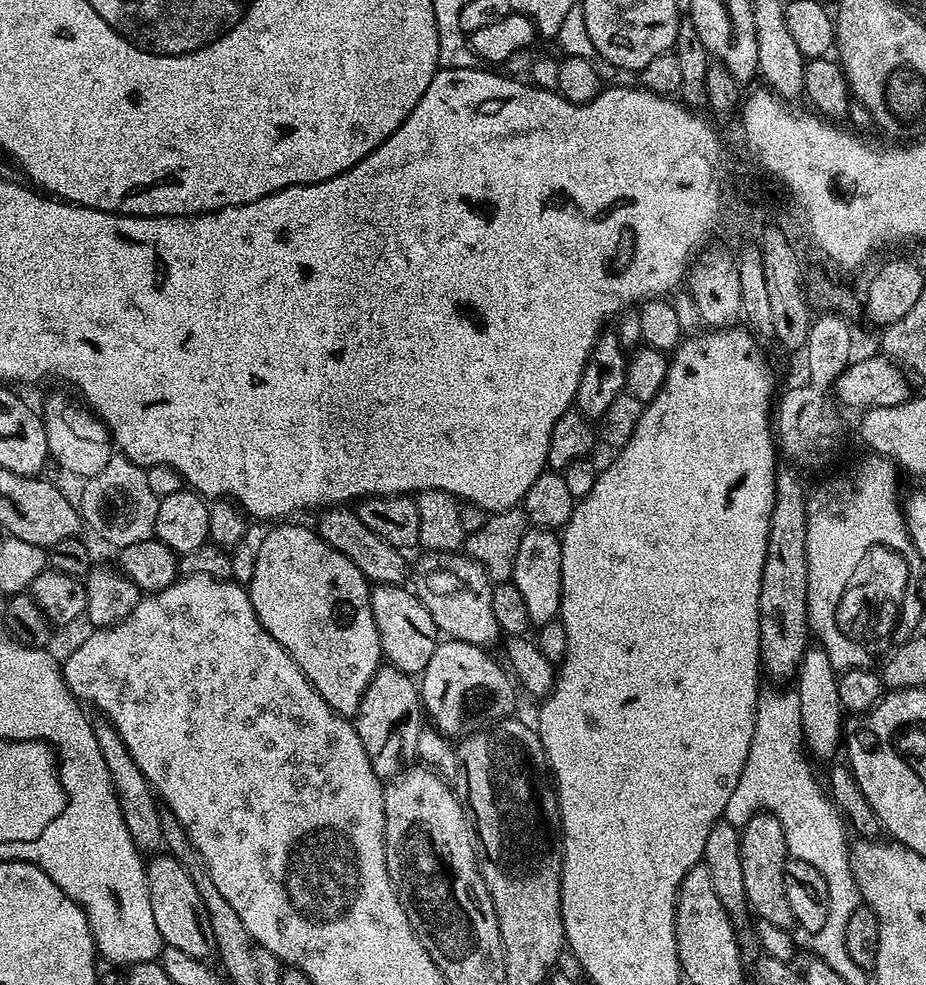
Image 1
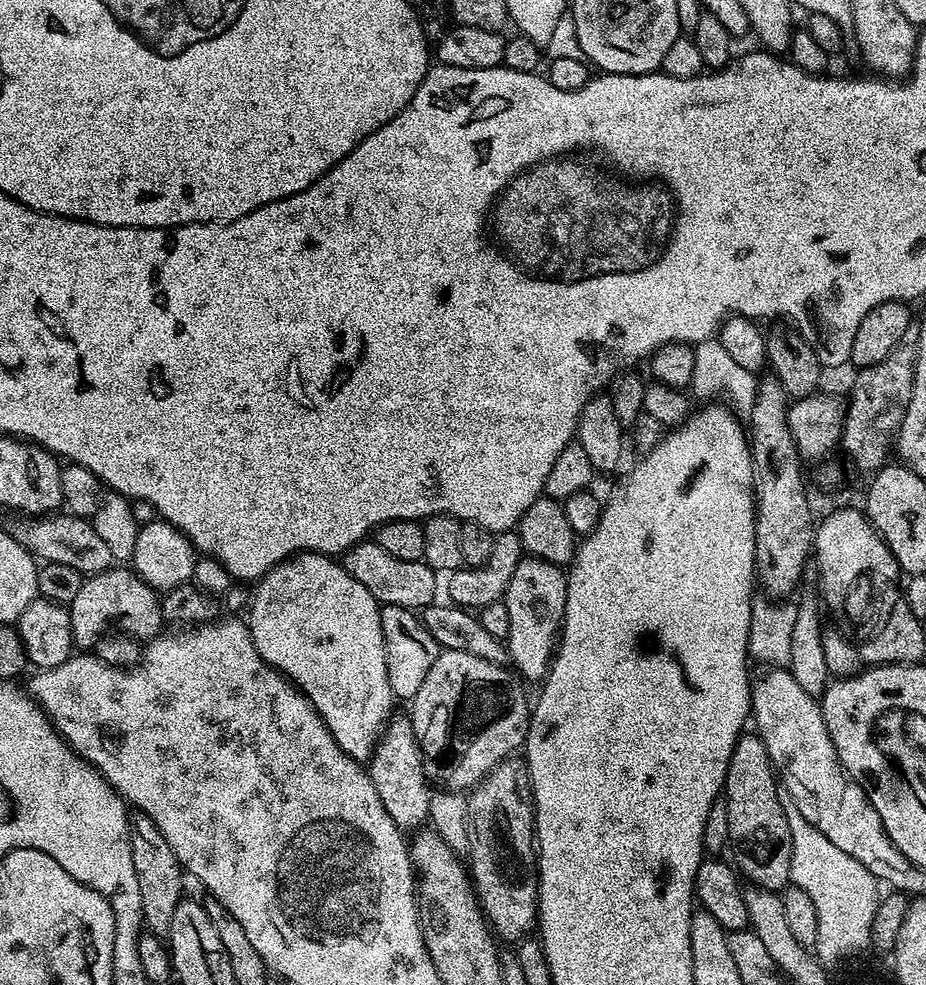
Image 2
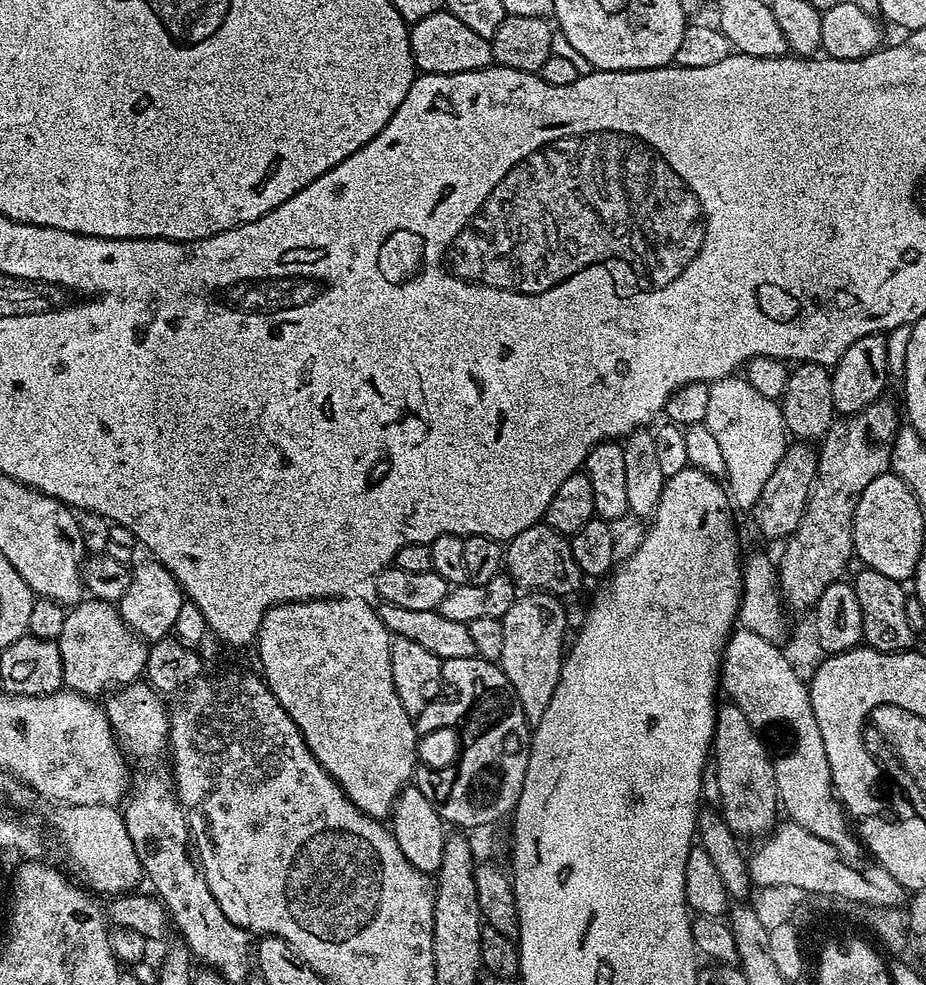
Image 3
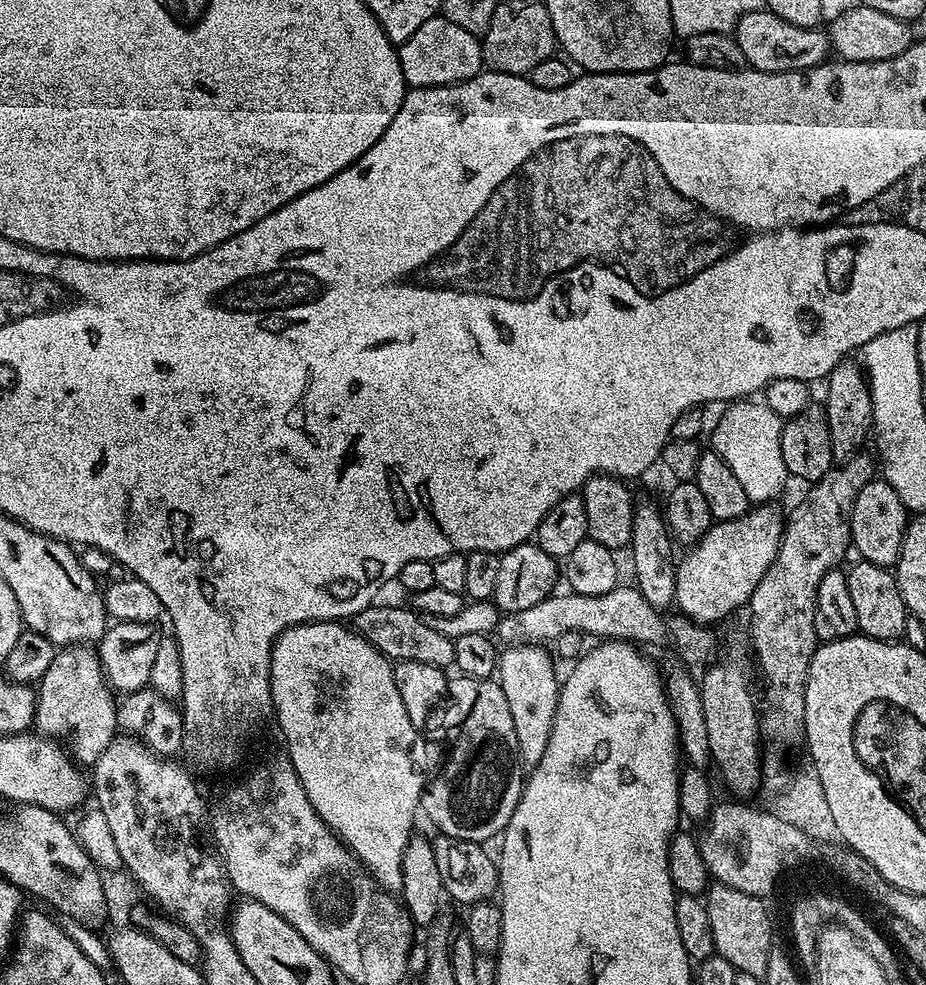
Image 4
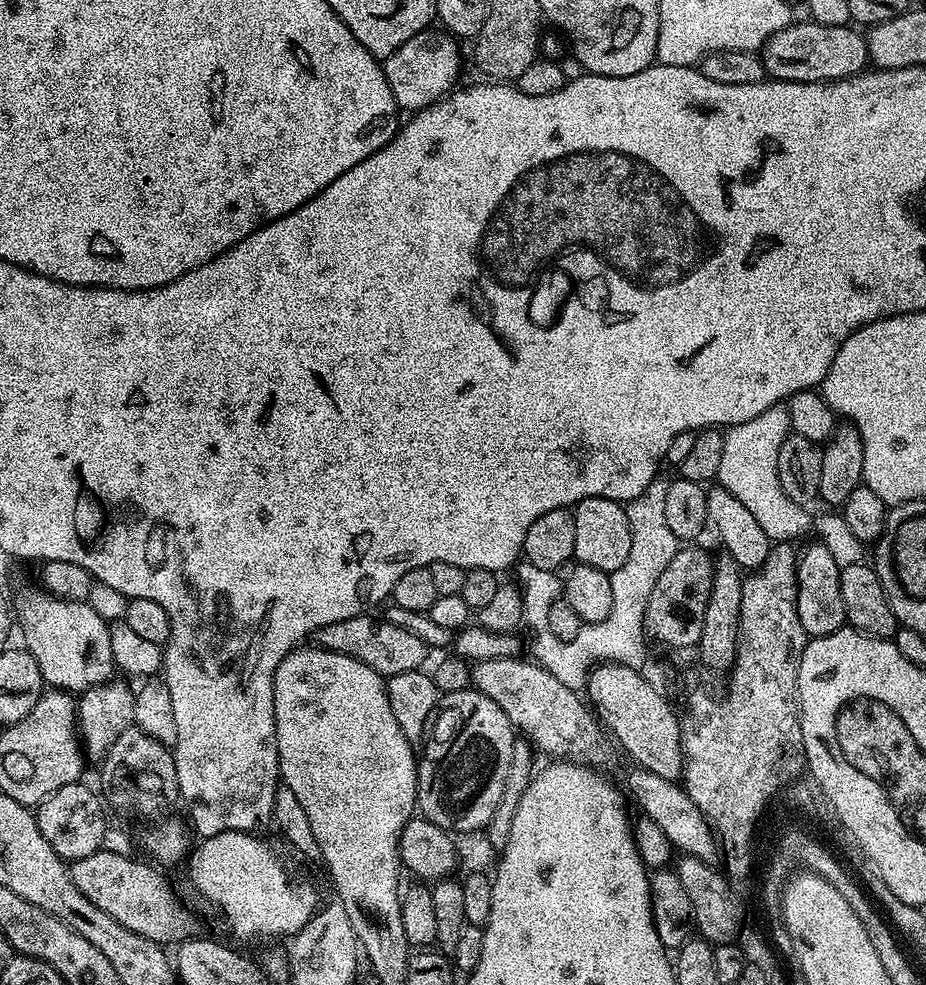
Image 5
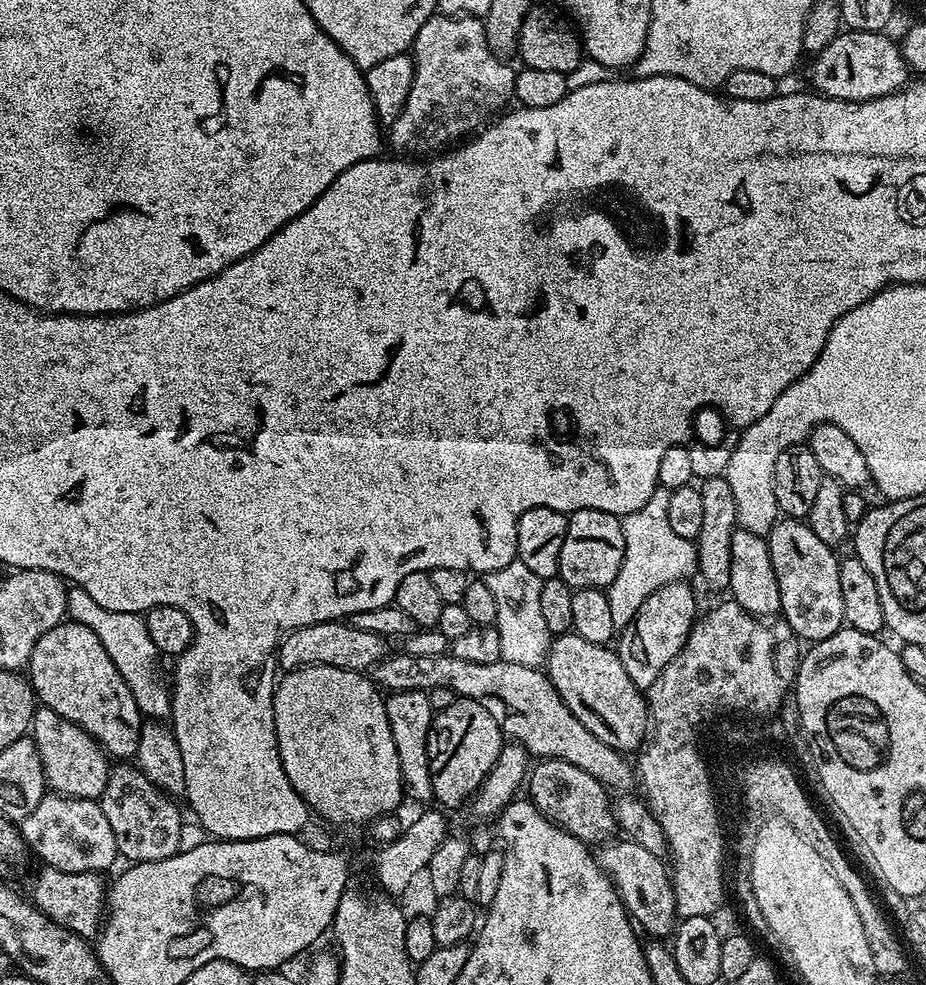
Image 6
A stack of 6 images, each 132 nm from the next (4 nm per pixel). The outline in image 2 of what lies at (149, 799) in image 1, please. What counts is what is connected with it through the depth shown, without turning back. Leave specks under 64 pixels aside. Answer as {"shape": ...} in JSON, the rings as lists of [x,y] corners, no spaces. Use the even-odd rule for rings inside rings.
{"shape":[[[136,812],[129,819],[130,859],[134,861],[134,874],[138,874],[138,890],[142,893],[142,914],[144,928],[153,936],[167,937],[170,922],[174,922],[174,910],[178,910],[181,900],[185,899],[184,880],[186,873],[180,867],[170,842],[162,838],[162,830],[145,812]]]}

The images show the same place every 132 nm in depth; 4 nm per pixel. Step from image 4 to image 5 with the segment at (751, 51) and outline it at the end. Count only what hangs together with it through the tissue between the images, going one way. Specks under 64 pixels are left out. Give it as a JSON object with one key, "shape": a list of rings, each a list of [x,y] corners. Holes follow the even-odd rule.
{"shape":[[[815,22],[787,24],[764,43],[762,59],[765,73],[773,80],[824,82],[856,76],[869,67],[868,42],[848,24],[824,25]]]}

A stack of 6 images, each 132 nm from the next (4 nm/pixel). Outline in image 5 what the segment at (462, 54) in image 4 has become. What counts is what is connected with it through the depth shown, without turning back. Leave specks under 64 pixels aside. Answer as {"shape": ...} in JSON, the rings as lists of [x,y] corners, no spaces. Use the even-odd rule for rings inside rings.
{"shape":[[[425,30],[414,34],[414,38],[410,38],[410,42],[402,42],[402,46],[398,46],[398,50],[394,50],[394,54],[383,57],[382,60],[386,82],[390,82],[390,90],[396,99],[397,109],[403,110],[405,113],[408,111],[408,114],[421,112],[423,108],[428,108],[436,101],[443,100],[457,87],[456,75],[460,72],[460,48],[456,45],[459,44],[457,37],[444,30],[432,31]]]}

